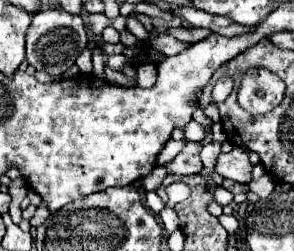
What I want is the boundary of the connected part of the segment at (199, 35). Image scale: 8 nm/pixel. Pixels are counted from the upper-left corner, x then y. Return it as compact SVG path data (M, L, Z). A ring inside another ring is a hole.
M179 27L179 33L170 35L173 35L183 43L197 43L197 41L201 41L201 39L207 39L211 33L213 33L213 31L209 31L209 29L197 29L197 27L185 29L185 27Z

